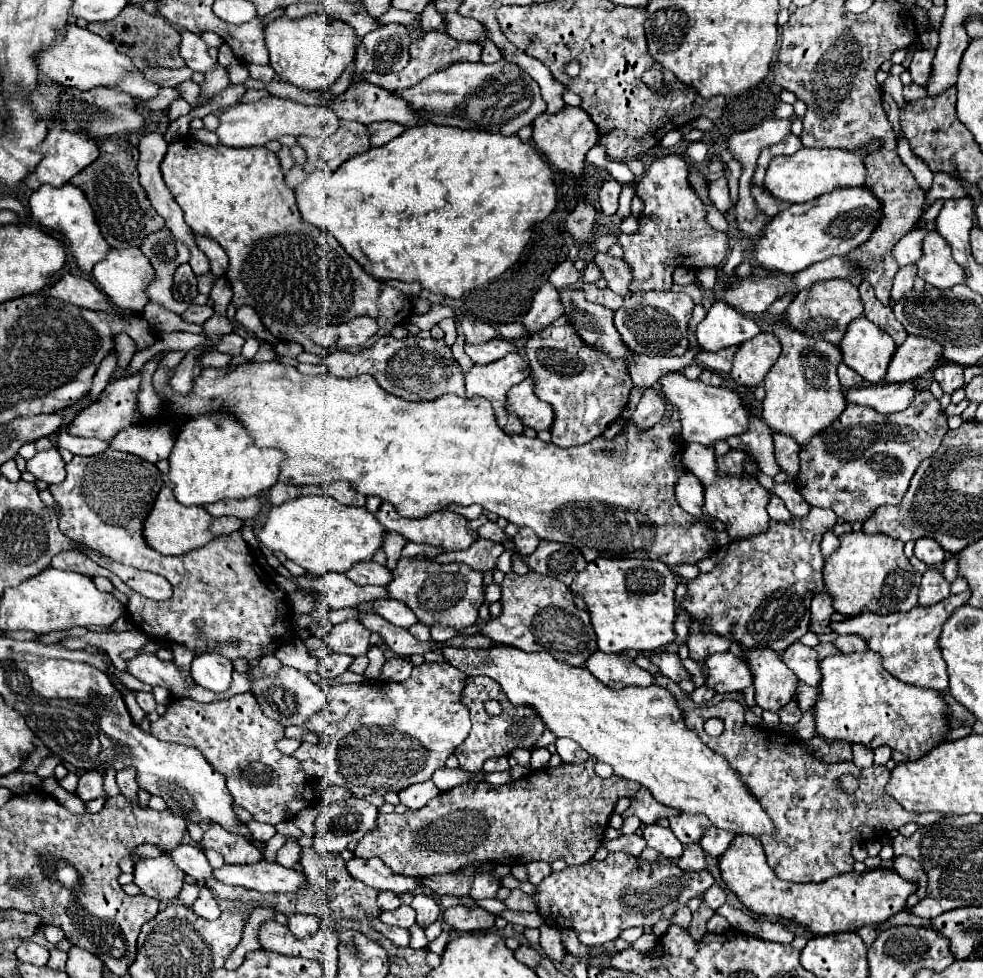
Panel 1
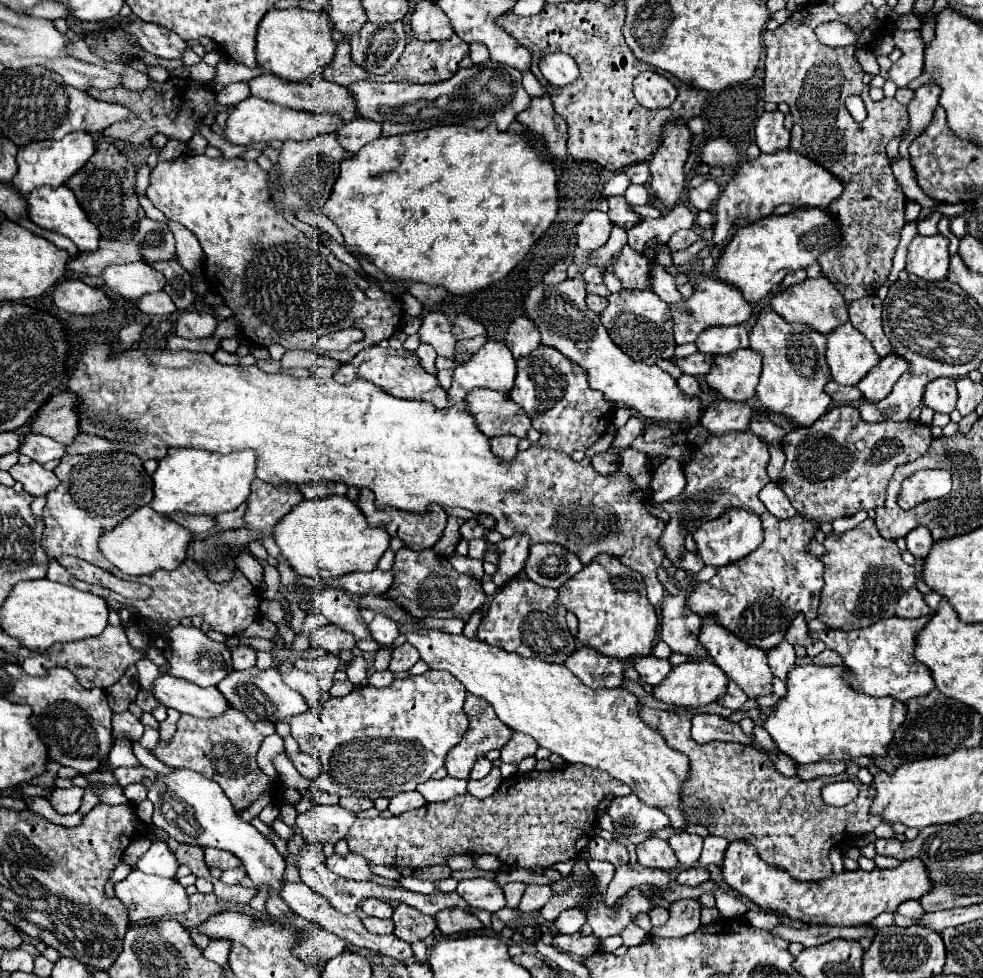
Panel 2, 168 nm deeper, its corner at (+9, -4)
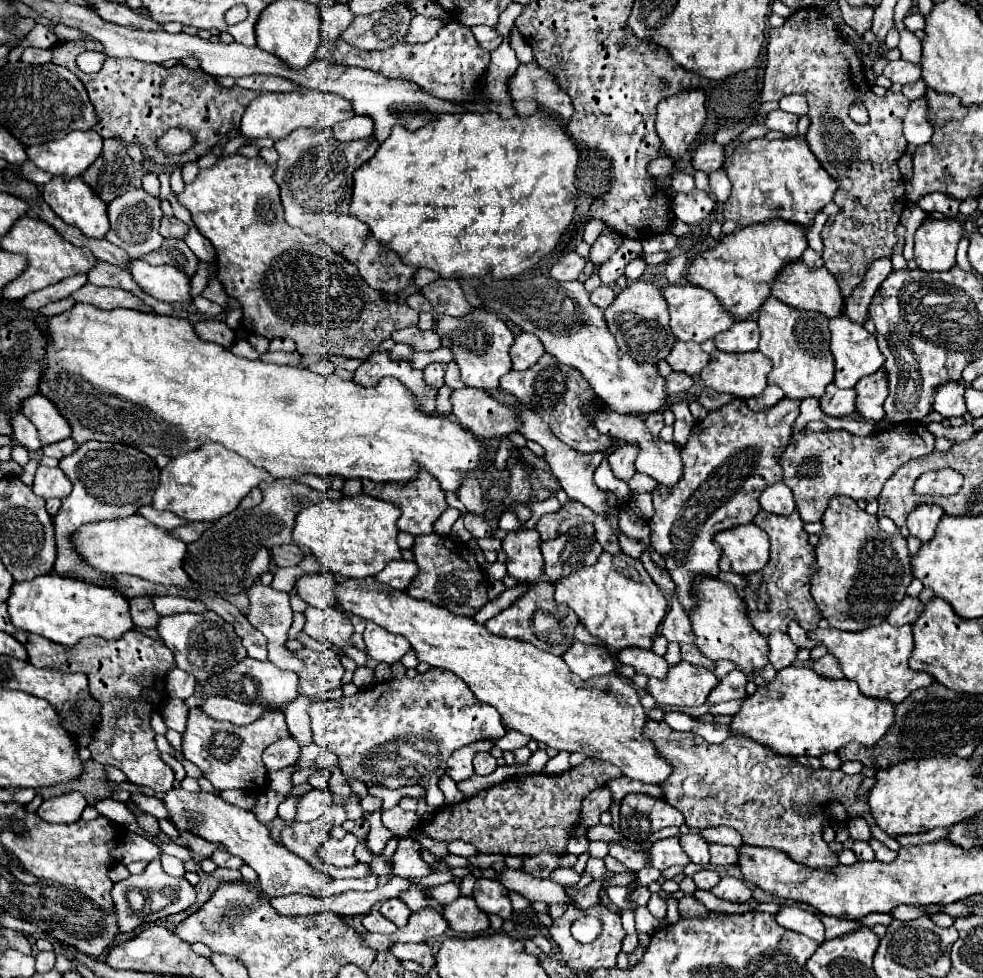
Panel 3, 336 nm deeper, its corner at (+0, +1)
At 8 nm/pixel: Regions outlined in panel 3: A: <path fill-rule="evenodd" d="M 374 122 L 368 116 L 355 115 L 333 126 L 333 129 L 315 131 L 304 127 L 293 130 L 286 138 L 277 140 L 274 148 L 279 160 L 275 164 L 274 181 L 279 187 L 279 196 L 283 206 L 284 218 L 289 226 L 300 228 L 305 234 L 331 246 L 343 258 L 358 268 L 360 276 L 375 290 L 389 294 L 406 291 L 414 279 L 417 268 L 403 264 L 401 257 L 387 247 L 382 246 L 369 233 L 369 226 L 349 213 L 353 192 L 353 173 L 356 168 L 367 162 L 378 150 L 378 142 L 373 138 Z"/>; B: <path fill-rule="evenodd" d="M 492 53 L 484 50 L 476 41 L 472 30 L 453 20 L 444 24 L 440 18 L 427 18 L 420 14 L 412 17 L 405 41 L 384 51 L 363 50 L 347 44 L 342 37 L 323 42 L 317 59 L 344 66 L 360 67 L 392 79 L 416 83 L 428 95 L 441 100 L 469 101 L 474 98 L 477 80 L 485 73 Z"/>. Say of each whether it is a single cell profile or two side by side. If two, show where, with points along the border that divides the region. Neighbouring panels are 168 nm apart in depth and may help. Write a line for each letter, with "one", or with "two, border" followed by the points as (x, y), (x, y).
A: two, border (333, 129), (333, 135), (342, 141), (372, 137)
B: two, border (445, 25), (428, 41), (413, 43), (405, 41)

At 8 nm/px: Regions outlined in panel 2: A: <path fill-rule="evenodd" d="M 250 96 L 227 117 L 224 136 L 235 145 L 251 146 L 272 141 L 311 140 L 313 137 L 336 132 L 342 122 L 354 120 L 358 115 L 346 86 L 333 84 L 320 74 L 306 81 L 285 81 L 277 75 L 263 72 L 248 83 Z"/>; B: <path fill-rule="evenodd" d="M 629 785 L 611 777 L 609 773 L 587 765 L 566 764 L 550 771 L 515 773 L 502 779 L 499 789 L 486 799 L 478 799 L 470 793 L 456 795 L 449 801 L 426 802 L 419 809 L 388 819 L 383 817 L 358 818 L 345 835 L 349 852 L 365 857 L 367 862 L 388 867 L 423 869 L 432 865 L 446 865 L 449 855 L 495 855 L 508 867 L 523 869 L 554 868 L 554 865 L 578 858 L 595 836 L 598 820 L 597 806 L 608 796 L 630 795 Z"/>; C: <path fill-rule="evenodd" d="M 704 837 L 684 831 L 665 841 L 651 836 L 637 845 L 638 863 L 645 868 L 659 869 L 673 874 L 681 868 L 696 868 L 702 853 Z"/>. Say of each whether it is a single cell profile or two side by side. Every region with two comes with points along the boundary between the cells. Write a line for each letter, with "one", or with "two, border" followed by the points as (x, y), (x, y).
A: two, border (250, 96), (264, 98), (276, 104), (297, 110), (336, 112), (342, 121)
B: one
C: two, border (668, 841), (668, 845), (681, 867)

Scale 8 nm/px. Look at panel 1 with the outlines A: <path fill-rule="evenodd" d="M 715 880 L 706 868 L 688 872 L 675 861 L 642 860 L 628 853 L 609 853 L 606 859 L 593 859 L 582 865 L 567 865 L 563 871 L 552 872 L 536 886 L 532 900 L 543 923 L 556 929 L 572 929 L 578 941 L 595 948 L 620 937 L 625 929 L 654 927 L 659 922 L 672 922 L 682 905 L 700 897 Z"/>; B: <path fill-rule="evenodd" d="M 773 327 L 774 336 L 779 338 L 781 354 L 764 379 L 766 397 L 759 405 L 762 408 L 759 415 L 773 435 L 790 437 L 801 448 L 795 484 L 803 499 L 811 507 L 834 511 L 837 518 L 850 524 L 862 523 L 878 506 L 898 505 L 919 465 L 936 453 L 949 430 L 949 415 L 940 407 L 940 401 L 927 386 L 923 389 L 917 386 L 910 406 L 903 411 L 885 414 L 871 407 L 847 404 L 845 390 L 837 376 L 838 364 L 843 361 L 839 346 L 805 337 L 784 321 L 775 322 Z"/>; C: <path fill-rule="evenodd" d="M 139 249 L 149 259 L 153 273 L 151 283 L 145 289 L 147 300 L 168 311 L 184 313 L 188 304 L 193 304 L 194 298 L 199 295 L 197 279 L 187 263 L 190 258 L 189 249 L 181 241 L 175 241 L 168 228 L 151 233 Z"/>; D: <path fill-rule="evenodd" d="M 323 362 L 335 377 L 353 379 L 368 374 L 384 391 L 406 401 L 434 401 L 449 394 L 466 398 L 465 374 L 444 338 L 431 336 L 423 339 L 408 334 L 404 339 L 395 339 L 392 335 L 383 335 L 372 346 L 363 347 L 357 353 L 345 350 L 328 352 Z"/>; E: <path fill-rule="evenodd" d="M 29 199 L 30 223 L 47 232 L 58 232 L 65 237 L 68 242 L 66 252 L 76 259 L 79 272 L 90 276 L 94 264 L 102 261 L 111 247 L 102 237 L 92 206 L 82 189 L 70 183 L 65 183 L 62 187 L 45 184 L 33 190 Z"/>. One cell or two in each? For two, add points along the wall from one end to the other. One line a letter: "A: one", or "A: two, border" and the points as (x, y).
A: one
B: two, border (847, 404), (828, 427), (820, 431), (801, 448)
C: two, border (186, 262), (180, 264), (173, 272), (171, 293), (177, 300), (187, 304)
D: one
E: one

